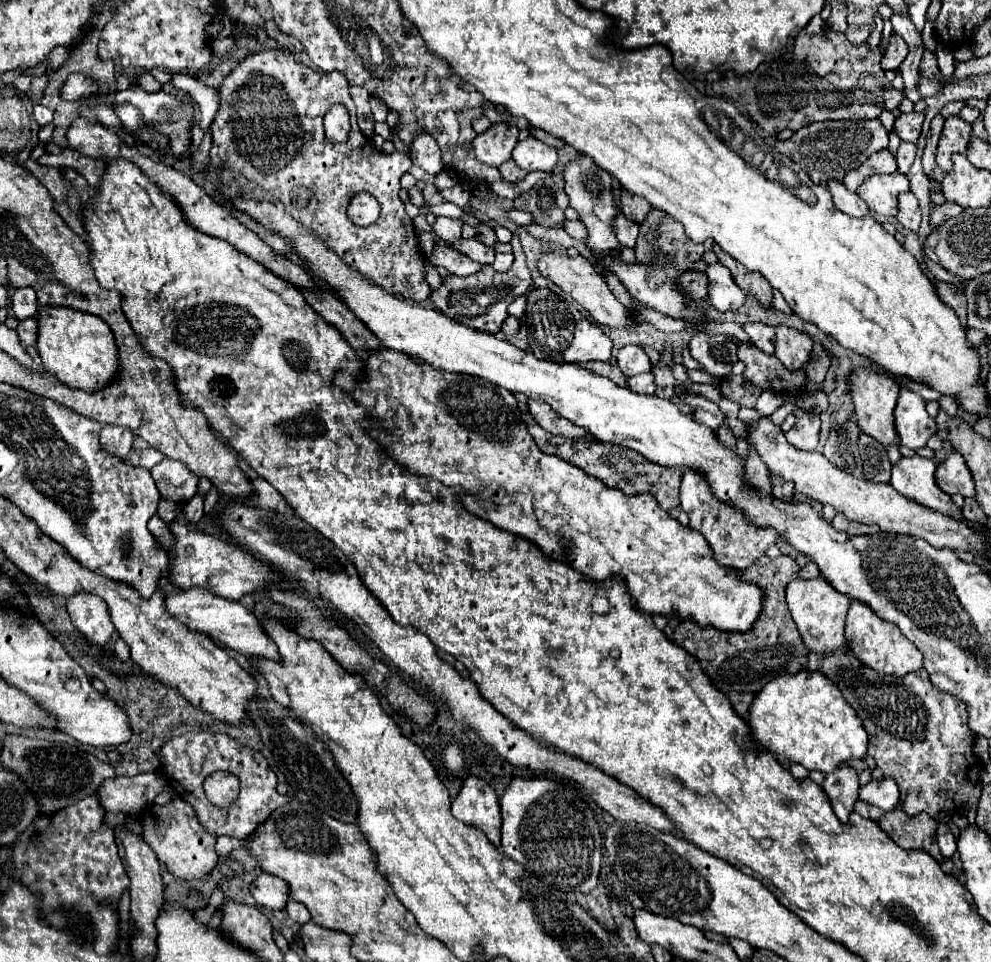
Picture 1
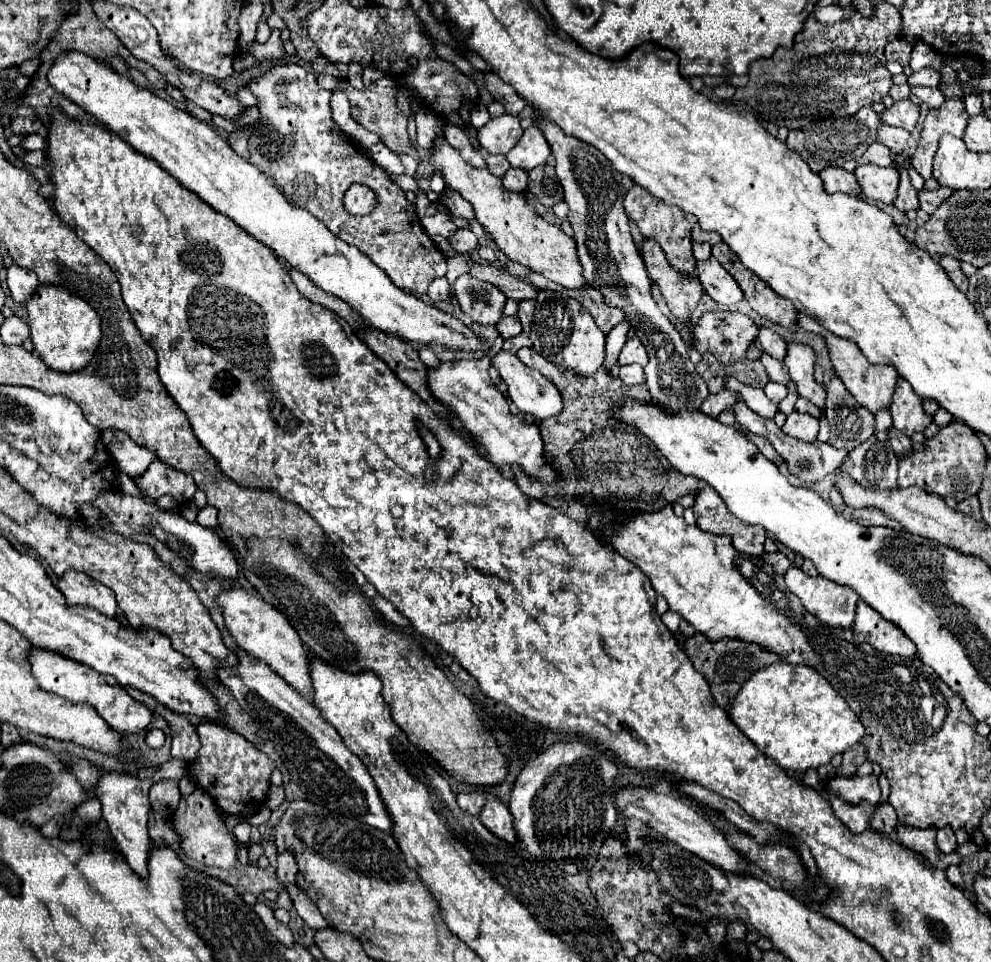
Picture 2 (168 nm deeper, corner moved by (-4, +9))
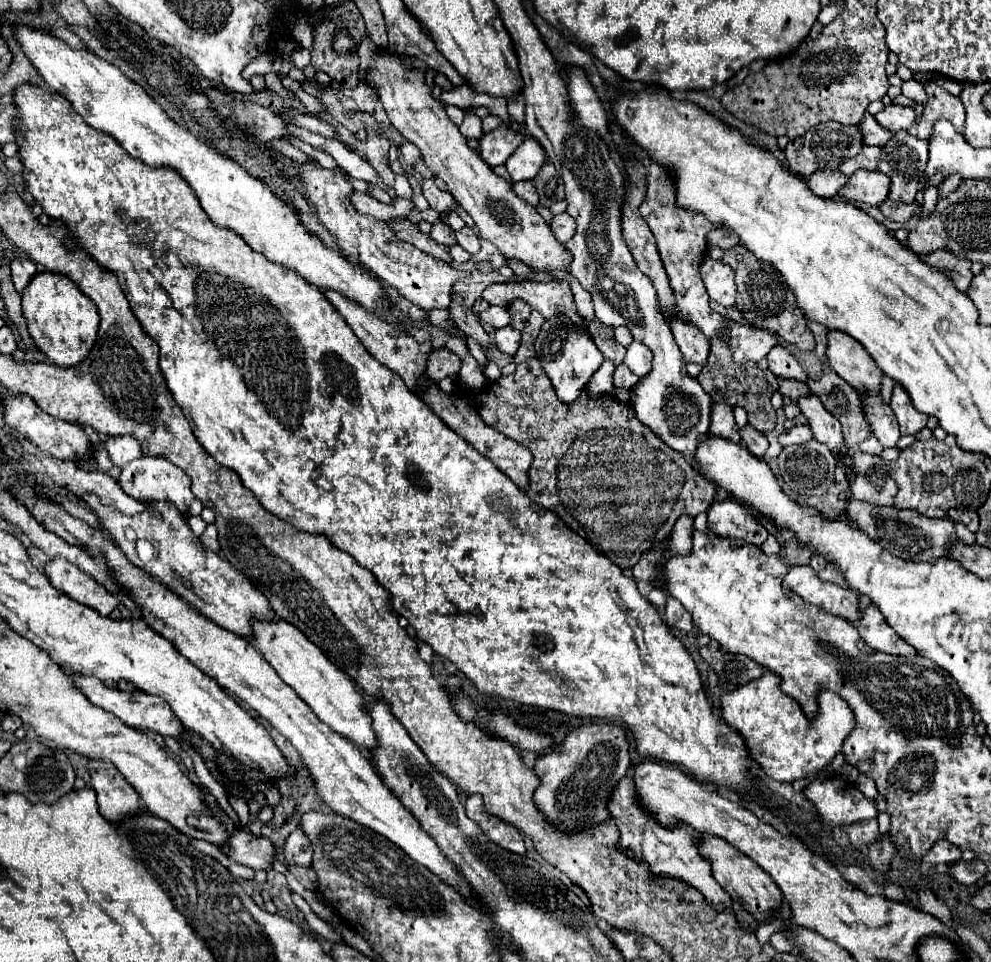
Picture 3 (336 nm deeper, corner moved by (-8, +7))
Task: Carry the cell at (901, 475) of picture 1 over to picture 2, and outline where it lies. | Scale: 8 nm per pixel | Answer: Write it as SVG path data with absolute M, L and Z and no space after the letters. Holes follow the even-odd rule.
M890 427L890 431L888 431L888 443L890 443L890 447L894 449L896 455L902 455L902 453L910 453L912 451L910 437L906 437L904 433L896 433L894 427Z

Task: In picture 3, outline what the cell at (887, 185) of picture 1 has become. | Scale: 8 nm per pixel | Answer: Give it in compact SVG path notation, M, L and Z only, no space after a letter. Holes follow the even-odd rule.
M860 169L848 179L848 185L842 187L840 195L848 201L866 203L866 205L880 205L888 199L888 191L890 191L888 175L884 175L880 171Z

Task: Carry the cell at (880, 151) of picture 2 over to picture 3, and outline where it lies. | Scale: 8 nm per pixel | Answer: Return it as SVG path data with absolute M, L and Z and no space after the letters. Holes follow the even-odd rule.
M864 147L864 151L856 157L856 159L850 159L850 161L844 161L844 165L840 165L840 171L844 171L844 175L852 175L854 171L858 169L870 169L874 171L880 163L880 157L882 157L882 149L880 147Z

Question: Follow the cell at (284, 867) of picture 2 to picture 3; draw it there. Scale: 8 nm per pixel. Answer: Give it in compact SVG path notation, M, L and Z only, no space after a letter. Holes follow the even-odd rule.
M296 829L288 835L286 839L286 845L284 845L284 859L286 859L286 865L292 867L292 865L310 865L312 861L312 845L308 843L304 831Z

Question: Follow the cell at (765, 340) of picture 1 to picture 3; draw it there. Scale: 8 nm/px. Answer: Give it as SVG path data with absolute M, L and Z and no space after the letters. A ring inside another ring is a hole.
M774 345L772 351L766 355L768 359L768 369L778 375L778 377L786 377L786 379L796 379L796 381L806 381L808 375L806 371L800 367L800 363L794 359L794 355L782 345Z

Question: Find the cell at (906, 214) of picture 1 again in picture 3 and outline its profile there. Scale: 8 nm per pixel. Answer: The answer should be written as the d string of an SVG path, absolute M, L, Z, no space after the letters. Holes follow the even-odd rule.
M908 131L894 133L882 147L884 159L880 159L882 173L890 173L890 199L902 203L914 203L918 193L920 171L928 163L928 141L910 135Z

